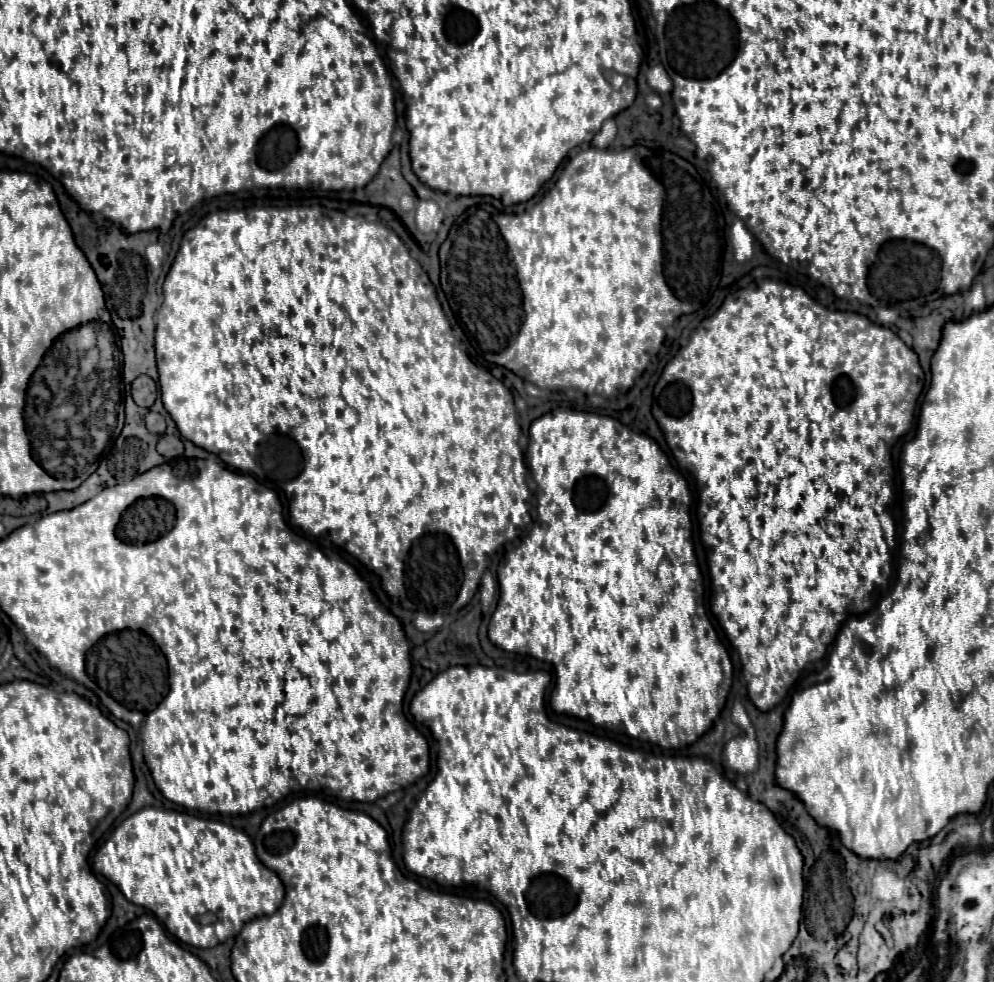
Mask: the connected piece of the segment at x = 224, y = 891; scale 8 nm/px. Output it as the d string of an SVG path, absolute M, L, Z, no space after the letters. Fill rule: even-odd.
M143 808L131 814L97 850L93 868L119 886L129 902L149 908L175 938L197 948L213 948L229 936L237 936L245 922L277 912L285 896L279 876L257 860L245 832L223 822L201 820L187 812Z

